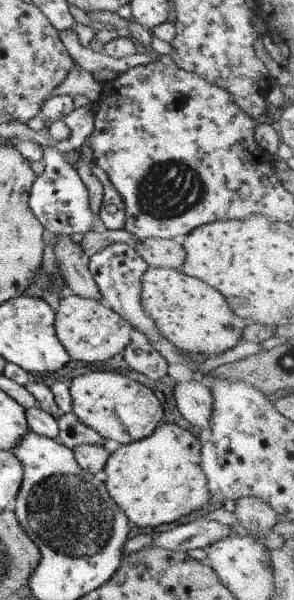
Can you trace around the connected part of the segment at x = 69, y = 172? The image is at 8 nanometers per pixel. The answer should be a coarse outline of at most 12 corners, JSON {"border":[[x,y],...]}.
{"border":[[43,147],[28,192],[54,235],[102,229],[71,157]]}

